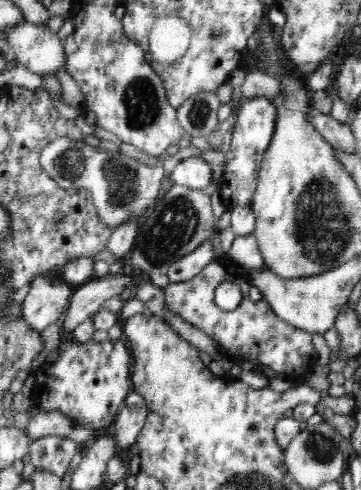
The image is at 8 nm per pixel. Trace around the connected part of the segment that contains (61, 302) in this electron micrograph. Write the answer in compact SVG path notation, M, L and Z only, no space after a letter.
M44 274L35 278L29 286L31 289L22 303L23 320L34 330L43 331L68 309L75 287L47 278Z

